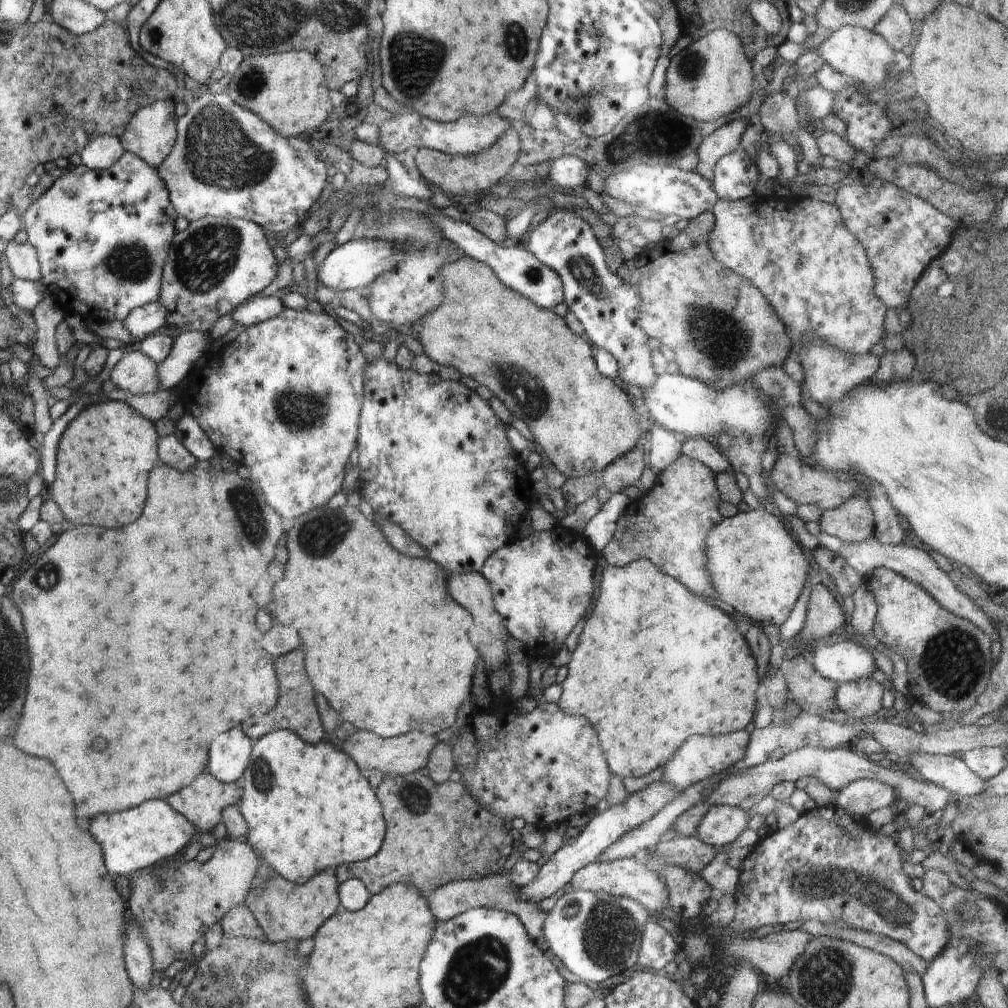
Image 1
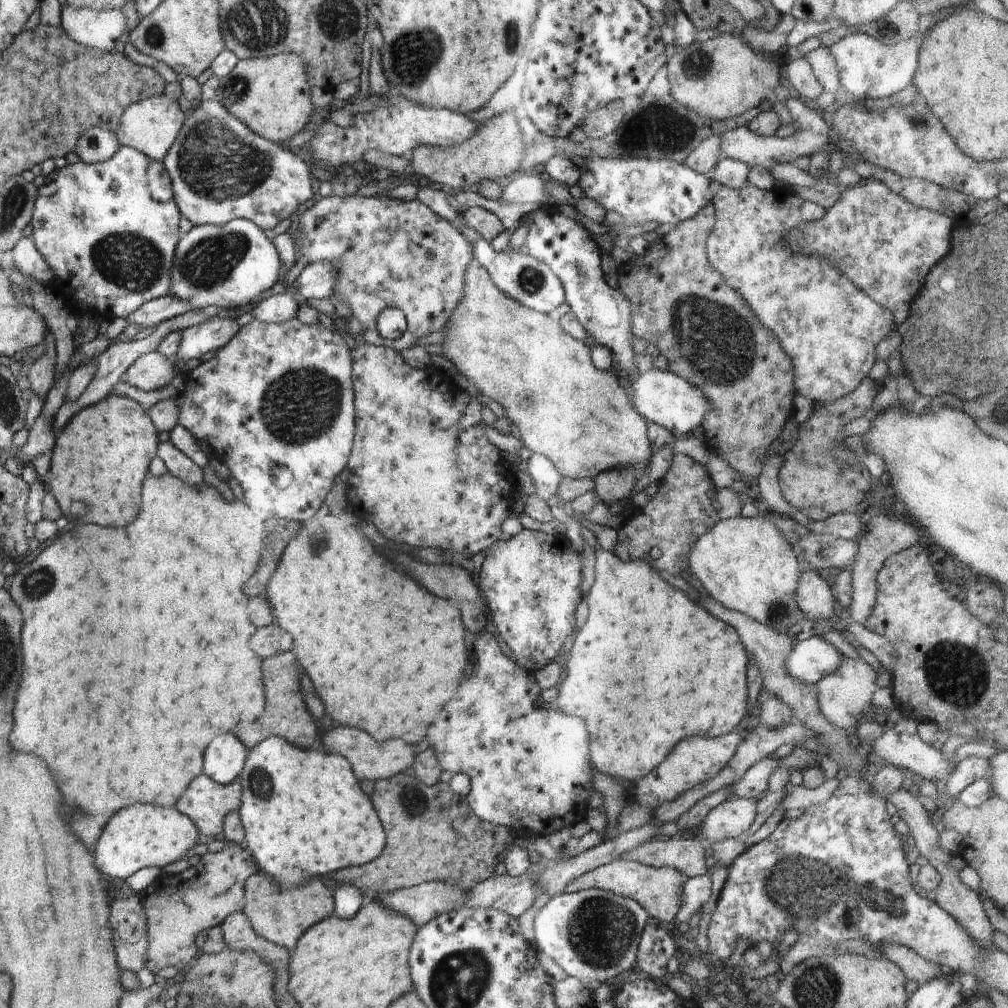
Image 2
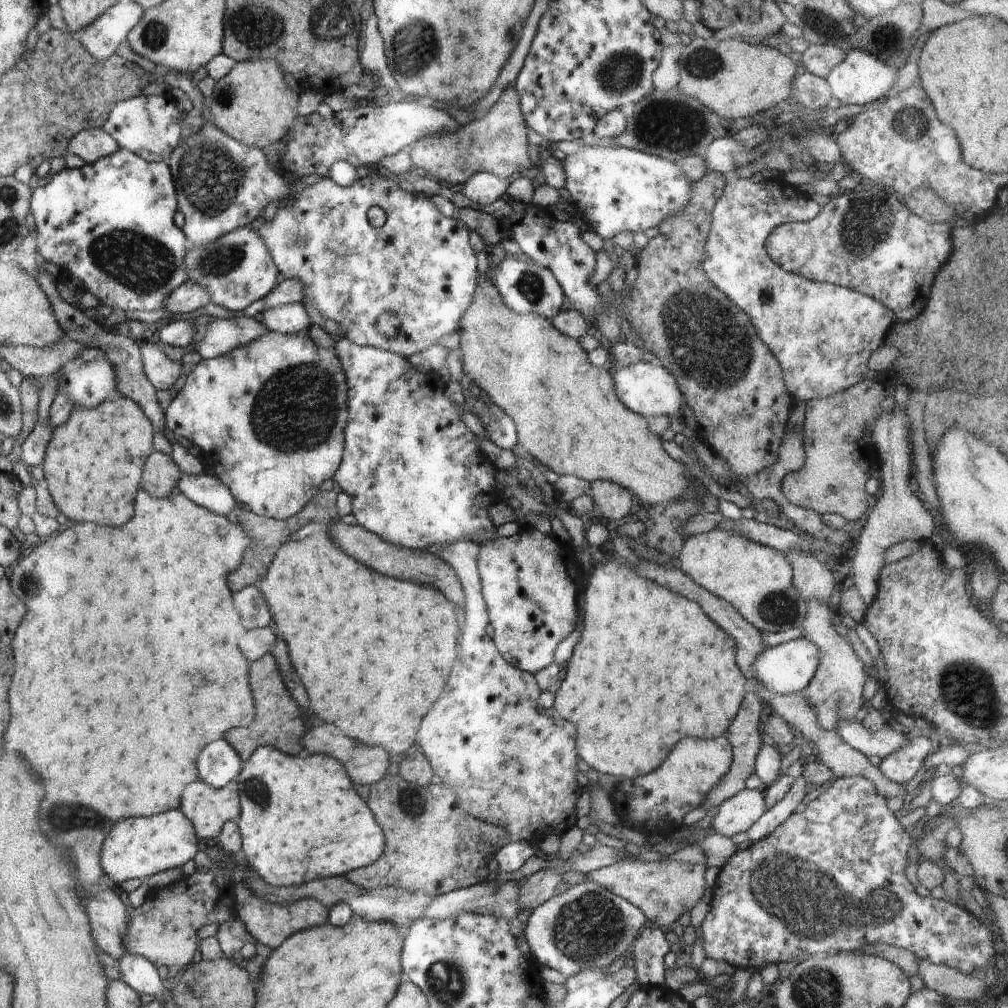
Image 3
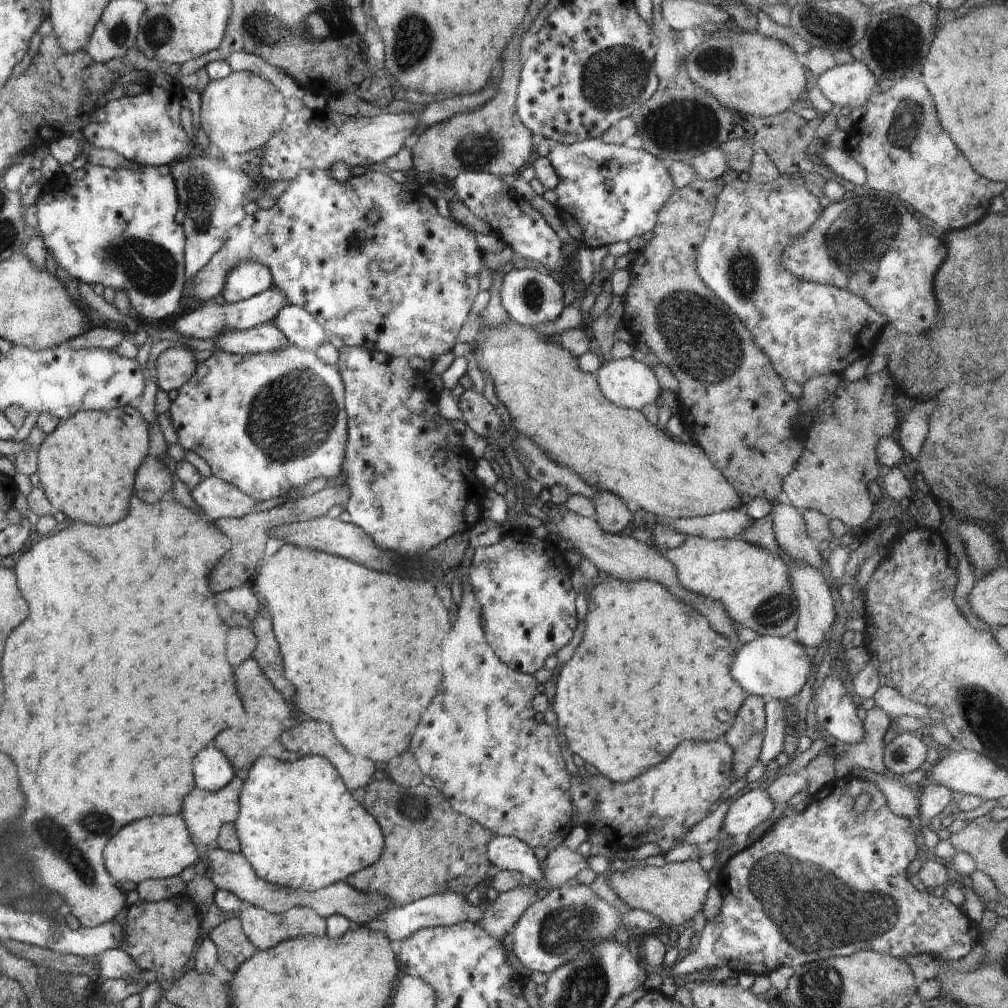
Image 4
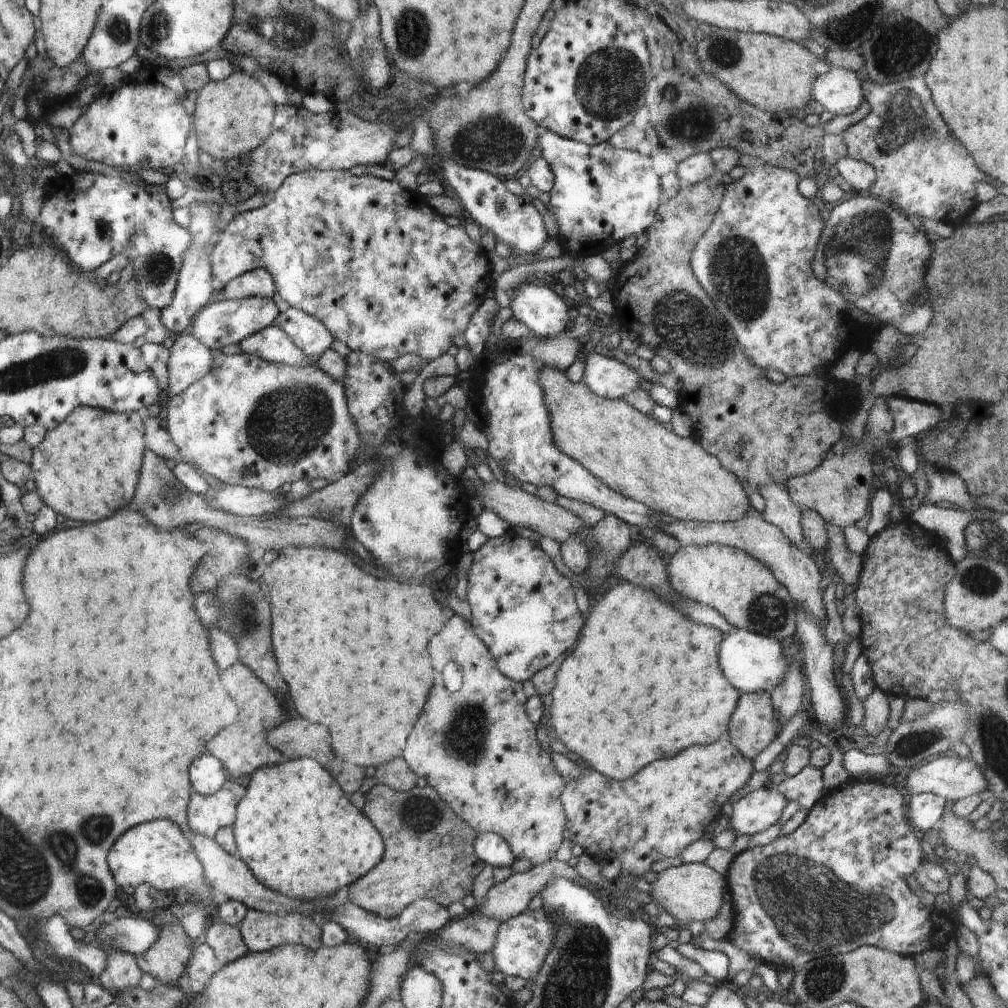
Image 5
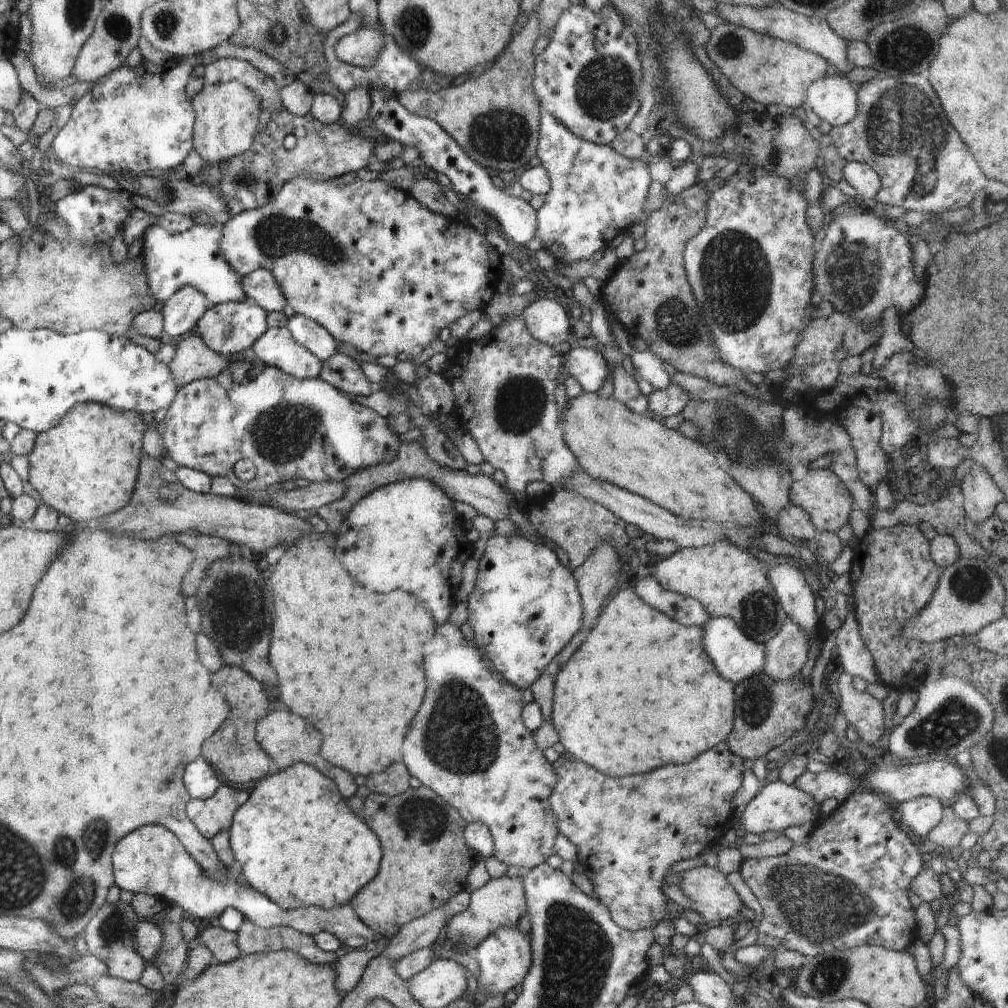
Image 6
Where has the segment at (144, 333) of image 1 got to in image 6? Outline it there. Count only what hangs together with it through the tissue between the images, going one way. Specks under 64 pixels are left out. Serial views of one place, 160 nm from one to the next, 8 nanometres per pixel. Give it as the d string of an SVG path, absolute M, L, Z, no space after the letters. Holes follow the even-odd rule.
M296 177L282 185L280 192L270 202L234 215L220 229L220 254L241 277L256 269L270 270L282 289L287 304L290 304L296 313L303 314L323 326L336 341L347 342L356 350L366 352L374 358L391 354L419 360L422 351L438 338L442 328L450 328L455 320L472 310L484 309L487 302L497 293L498 283L504 273L501 265L502 256L486 241L485 235L479 234L469 224L465 226L456 218L446 218L441 214L432 213L409 192L391 187L384 179L365 181L356 177L354 182L344 184L340 178L318 182L310 177Z

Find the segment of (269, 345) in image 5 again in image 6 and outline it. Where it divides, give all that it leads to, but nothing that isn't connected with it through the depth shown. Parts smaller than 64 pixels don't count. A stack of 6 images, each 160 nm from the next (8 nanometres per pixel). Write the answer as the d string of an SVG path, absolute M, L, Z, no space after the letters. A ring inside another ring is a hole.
M268 327L268 330L251 347L265 365L279 368L288 374L293 374L296 378L314 378L320 374L323 362L294 341L286 327Z

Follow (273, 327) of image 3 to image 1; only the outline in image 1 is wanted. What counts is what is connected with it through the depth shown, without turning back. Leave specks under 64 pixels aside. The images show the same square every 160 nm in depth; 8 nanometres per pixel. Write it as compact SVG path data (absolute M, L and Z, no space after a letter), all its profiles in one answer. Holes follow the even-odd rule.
M255 296L248 299L246 304L237 306L232 316L235 322L252 326L278 316L283 308L280 297Z

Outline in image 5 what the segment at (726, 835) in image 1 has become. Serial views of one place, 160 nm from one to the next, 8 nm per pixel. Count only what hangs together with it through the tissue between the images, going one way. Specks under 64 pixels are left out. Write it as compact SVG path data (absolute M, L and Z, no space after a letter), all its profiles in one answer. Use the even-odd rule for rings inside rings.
M764 785L733 800L729 826L736 835L758 834L778 823L787 802L774 785Z

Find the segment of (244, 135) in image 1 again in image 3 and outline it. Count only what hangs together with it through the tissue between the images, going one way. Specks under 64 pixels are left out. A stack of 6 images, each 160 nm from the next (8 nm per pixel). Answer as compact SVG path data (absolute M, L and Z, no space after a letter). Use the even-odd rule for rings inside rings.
M204 120L202 127L183 138L182 146L177 146L168 162L174 180L179 206L185 216L183 229L189 238L191 248L202 246L216 240L219 236L232 229L252 224L258 216L264 214L264 209L270 202L284 203L293 195L290 184L284 176L280 176L266 160L266 154L258 147L249 147L238 139L226 134L213 120Z

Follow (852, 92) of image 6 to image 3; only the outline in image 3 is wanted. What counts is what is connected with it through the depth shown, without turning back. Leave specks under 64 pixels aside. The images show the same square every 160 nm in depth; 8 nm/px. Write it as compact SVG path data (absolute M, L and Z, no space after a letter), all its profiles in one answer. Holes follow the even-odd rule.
M850 49L827 76L831 96L837 98L842 104L870 104L880 100L896 91L895 83L900 75L896 65L891 65L879 59L872 53L863 50Z

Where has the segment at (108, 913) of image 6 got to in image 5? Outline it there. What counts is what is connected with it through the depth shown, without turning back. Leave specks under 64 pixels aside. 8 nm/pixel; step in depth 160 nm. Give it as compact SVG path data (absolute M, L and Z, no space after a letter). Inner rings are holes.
M111 949L107 952L107 970L105 976L99 978L102 986L120 992L124 988L136 989L141 984L144 971L138 966L137 957L122 951Z

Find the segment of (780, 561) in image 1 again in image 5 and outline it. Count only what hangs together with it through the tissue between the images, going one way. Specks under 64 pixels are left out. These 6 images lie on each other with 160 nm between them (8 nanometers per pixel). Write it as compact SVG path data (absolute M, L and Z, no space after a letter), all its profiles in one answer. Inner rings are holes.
M721 544L682 545L671 556L667 575L672 588L682 597L717 610L733 627L746 629L784 642L796 636L797 606L788 589L777 582L769 566L745 550Z

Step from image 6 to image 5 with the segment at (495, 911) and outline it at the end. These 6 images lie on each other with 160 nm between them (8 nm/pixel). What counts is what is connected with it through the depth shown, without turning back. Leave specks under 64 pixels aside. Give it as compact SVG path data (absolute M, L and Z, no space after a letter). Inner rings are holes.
M551 858L548 862L534 865L530 870L523 873L514 873L512 876L501 883L496 883L487 893L486 900L483 905L477 906L476 910L479 914L486 915L502 921L522 914L528 909L528 904L534 896L541 894L547 886L555 879L565 878L566 880L576 882L580 880L582 884L586 884L586 880L581 878L574 867L568 865L566 861L559 861Z

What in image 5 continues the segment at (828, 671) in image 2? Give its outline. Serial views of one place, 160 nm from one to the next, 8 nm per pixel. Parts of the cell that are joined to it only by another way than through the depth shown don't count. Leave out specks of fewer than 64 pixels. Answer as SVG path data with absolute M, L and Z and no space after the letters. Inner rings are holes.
M733 629L724 635L720 645L720 668L726 680L741 693L768 693L782 684L789 672L789 660L783 644L777 638L767 637L746 629Z

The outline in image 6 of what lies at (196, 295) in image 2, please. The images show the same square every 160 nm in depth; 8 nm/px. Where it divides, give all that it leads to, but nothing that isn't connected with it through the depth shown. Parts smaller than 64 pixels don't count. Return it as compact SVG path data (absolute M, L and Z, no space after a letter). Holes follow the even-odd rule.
M256 269L241 278L246 298L254 301L262 310L280 312L286 306L282 289L268 269Z

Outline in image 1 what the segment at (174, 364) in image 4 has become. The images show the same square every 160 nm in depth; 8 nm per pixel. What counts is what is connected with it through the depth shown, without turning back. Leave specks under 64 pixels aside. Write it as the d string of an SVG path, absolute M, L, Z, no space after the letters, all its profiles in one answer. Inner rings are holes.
M136 347L124 351L111 373L111 380L118 388L133 395L156 393L160 388L157 379L158 365Z

